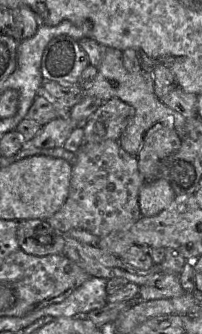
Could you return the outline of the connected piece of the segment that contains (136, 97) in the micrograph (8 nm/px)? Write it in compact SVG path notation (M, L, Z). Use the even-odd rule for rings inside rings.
M106 47L103 49L103 59L98 67L98 74L93 83L83 89L82 96L91 96L106 102L111 98L119 98L135 109L132 120L119 138L120 146L130 155L136 155L142 145L144 135L157 122L164 122L174 127L174 118L179 114L167 107L154 92L154 80L151 70L143 68L140 72L131 73L123 64L123 52Z

